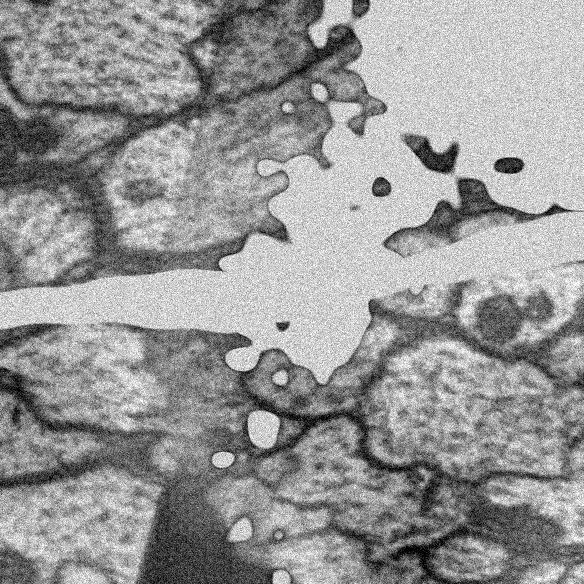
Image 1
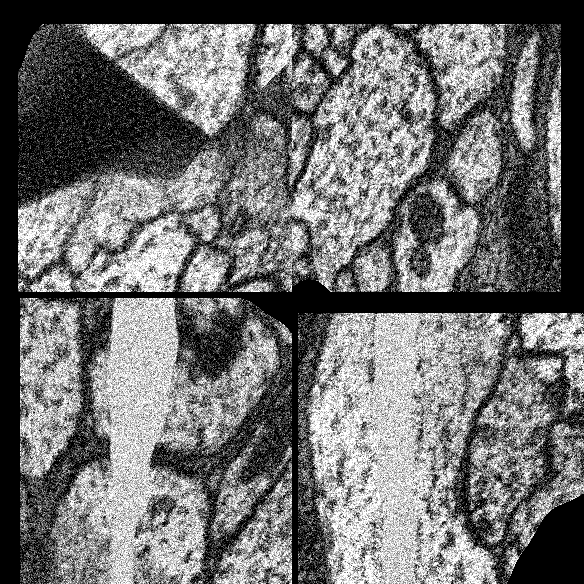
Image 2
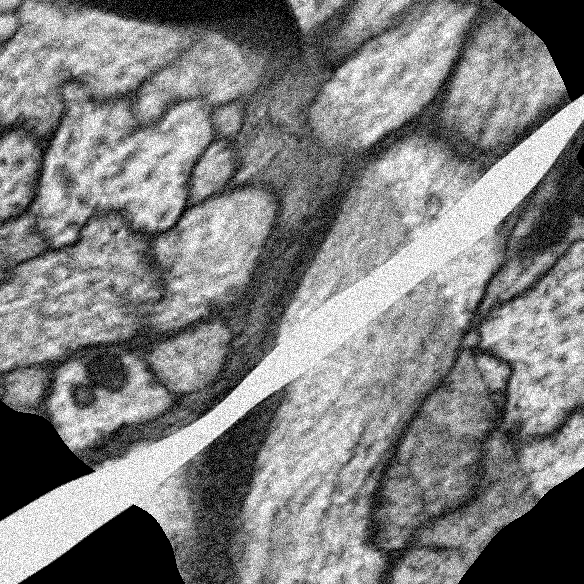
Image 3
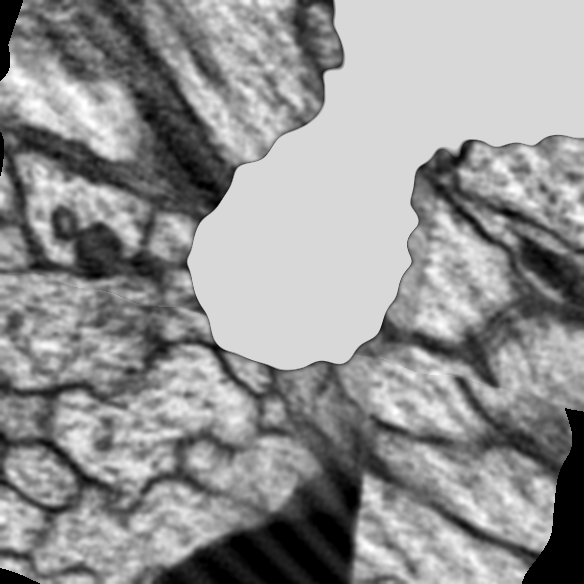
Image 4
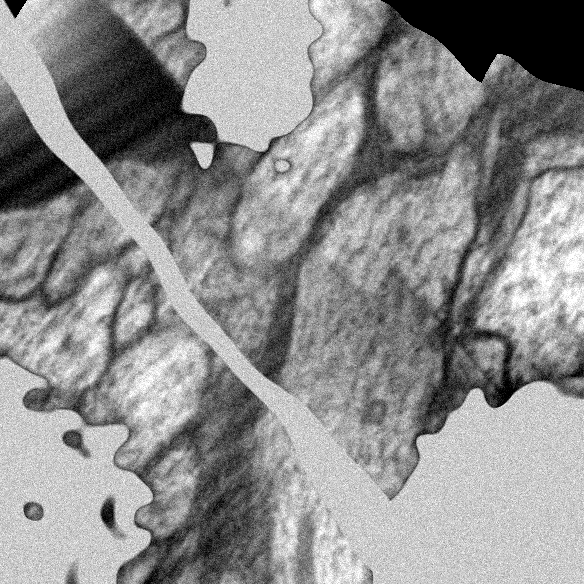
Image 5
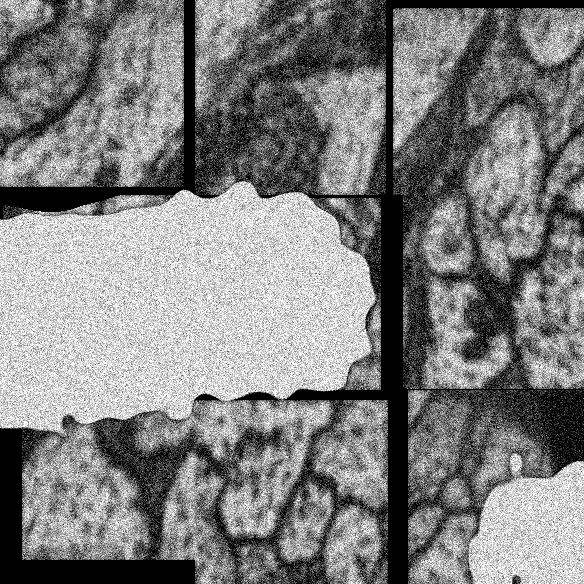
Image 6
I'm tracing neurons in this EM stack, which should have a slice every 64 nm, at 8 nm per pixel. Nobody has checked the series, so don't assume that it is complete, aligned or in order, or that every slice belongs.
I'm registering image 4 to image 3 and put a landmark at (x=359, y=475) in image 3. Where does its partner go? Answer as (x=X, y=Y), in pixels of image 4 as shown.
(x=295, y=85)

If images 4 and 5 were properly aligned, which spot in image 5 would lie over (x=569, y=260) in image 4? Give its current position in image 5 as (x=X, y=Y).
(x=526, y=171)

